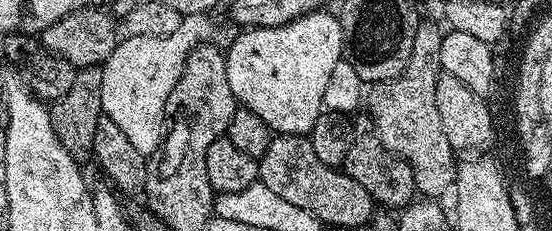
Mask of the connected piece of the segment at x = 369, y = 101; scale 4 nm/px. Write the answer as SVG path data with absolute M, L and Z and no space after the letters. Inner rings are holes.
M427 23L411 33L411 59L403 74L374 82L365 93L365 109L375 124L375 133L390 153L395 153L413 171L415 188L424 198L439 199L455 184L457 153L451 148L437 115L437 79L441 72L441 39L444 30Z

